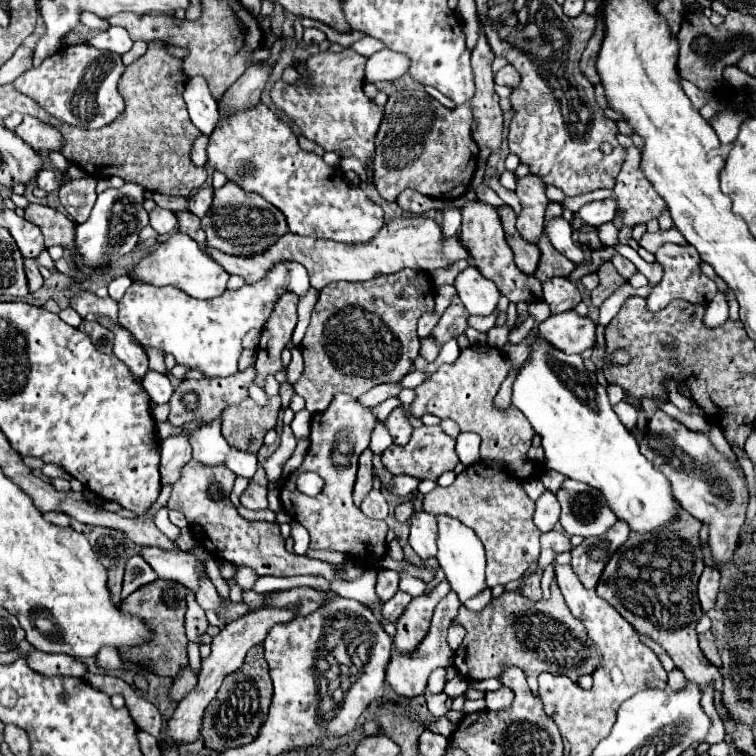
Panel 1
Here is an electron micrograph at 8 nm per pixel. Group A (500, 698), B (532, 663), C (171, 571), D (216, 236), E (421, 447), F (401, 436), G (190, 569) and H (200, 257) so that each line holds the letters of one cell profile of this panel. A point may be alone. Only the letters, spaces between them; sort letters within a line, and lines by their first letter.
A
B
C G
D
E
F
H

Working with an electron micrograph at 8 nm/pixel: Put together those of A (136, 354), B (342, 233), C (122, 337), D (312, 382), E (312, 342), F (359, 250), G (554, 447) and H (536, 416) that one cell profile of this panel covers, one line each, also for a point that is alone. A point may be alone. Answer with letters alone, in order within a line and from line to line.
A C
B
D E
F
G H

